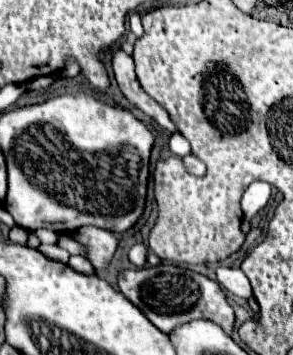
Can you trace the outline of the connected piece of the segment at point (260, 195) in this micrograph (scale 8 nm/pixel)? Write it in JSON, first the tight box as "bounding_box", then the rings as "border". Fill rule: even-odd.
{"bounding_box":[240,183,270,222],"border":[[[252,183],[246,189],[246,193],[242,195],[240,202],[244,220],[250,222],[268,203],[268,199],[270,199],[270,185],[268,183]]]}

